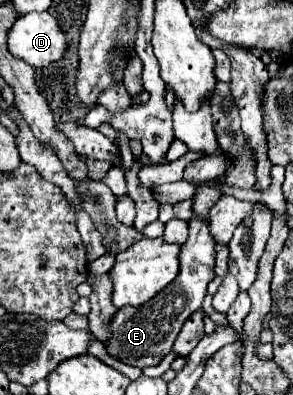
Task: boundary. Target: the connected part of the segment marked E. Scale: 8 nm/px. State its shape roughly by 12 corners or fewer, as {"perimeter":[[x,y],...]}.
{"perimeter":[[200,186],[180,272],[144,306],[110,322],[108,354],[158,366],[214,278],[208,212],[222,196]]}

